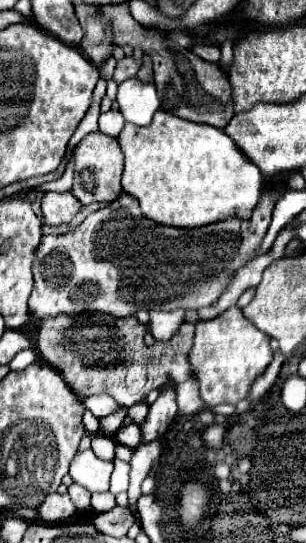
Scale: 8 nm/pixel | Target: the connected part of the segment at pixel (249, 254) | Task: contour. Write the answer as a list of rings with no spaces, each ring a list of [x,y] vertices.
[[[122,193],[104,209],[90,213],[80,227],[66,235],[46,235],[40,239],[36,257],[32,263],[34,289],[30,295],[30,313],[34,321],[44,317],[54,317],[60,313],[76,315],[82,311],[100,311],[114,317],[132,317],[140,309],[148,311],[176,311],[176,309],[200,309],[212,305],[224,289],[230,285],[234,273],[258,257],[258,247],[270,225],[272,209],[276,203],[276,193],[264,193],[250,221],[240,221],[236,217],[212,223],[208,227],[180,229],[166,227],[146,219],[140,213],[138,199],[130,193]]]

